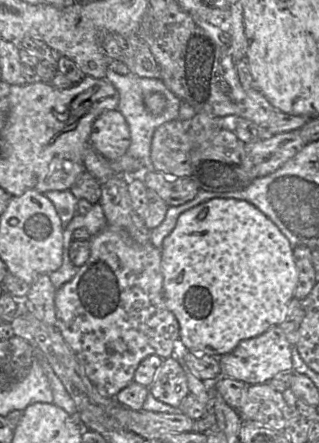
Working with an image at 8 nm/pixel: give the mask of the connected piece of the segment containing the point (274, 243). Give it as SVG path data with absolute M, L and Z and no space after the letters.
M216 198L183 212L173 231L164 238L161 248L164 298L168 309L175 315L179 323L179 339L182 344L191 352L220 357L232 352L242 340L257 337L272 326L280 325L298 284L298 270L293 251L290 241L278 226L248 201Z

